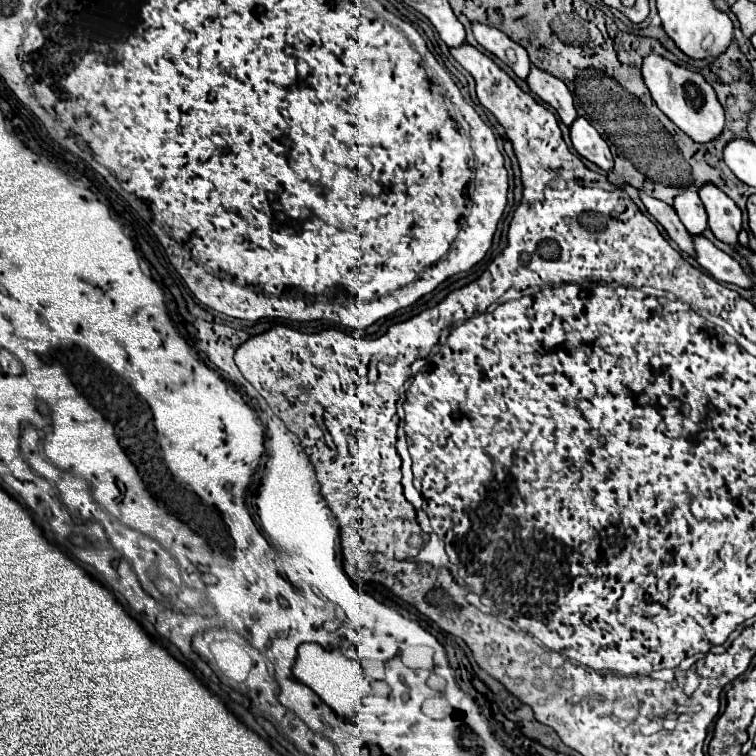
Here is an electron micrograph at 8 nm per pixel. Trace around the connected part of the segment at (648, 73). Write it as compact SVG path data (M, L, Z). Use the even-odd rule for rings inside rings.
M647 56L643 60L643 78L659 110L691 140L705 144L721 136L725 128L725 110L719 104L715 90L705 82L699 72L691 72L689 68L677 66L661 56Z

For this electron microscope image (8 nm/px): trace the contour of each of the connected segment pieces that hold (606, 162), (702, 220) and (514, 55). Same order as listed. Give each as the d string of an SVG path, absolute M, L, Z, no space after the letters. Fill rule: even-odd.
M577 118L575 126L571 126L571 142L579 156L597 164L601 170L609 172L613 168L613 156L607 142L585 118Z
M683 188L683 192L675 198L675 212L691 234L703 234L707 230L707 212L699 198L699 194L691 194L691 188Z
M479 22L473 24L473 34L475 34L475 40L487 52L491 52L499 60L503 60L521 80L527 80L531 62L529 62L529 56L527 56L523 46L513 42L509 36L505 36L497 28L491 28L491 26L485 26L485 24L479 24Z

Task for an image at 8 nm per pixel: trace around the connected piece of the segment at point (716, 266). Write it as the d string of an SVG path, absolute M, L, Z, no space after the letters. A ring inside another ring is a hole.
M693 236L695 240L695 248L697 248L697 262L709 270L709 274L715 280L727 282L727 284L735 284L739 288L751 290L753 288L753 280L743 272L743 268L739 266L737 260L733 260L729 254L721 252L719 248L715 248L707 238L703 236Z

